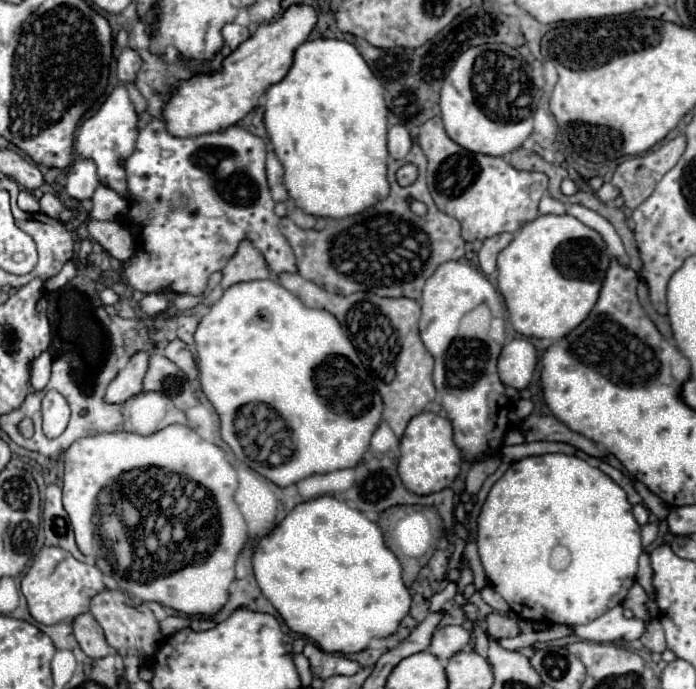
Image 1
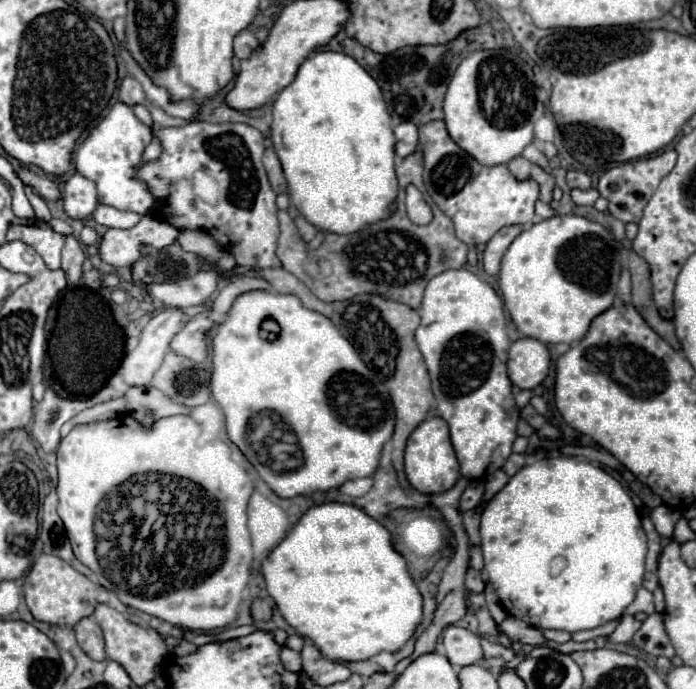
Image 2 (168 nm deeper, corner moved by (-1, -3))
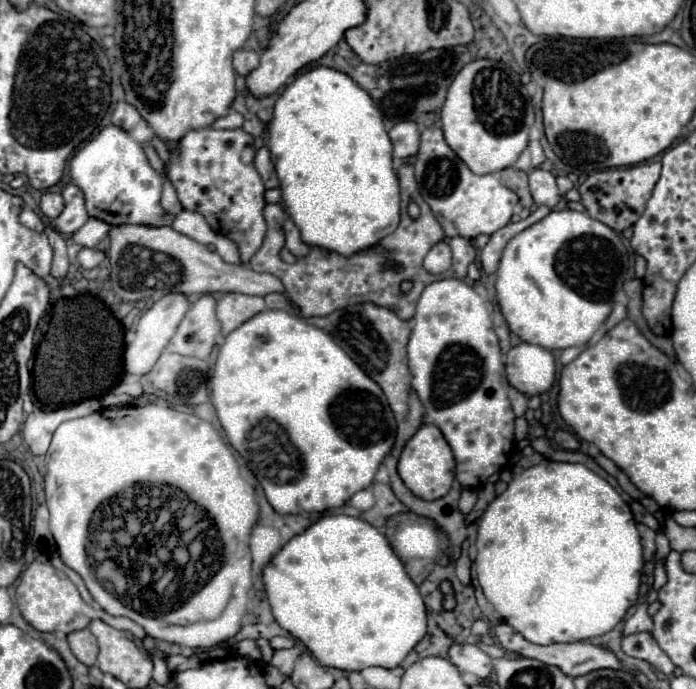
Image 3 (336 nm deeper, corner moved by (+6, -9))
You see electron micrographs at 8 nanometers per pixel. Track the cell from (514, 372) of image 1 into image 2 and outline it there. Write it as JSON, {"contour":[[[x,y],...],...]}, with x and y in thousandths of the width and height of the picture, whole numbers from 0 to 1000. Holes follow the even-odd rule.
{"contour":[[[749,491],[734,499],[728,537],[740,560],[763,566],[774,560],[792,534],[792,517],[780,496],[766,491]]]}

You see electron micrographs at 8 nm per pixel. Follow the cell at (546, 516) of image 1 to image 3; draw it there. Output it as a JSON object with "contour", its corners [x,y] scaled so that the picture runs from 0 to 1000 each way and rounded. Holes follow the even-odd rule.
{"contour":[[[784,668],[779,673],[761,676],[750,688],[744,688],[730,708],[713,720],[698,743],[690,752],[687,761],[687,778],[684,778],[684,830],[687,830],[687,848],[701,868],[701,874],[713,882],[713,888],[721,894],[727,906],[741,911],[756,929],[770,935],[787,936],[793,932],[830,932],[845,929],[851,923],[865,923],[876,917],[899,891],[899,885],[914,874],[920,842],[922,842],[922,792],[920,792],[920,775],[914,769],[914,755],[905,743],[905,734],[891,723],[891,717],[859,688],[845,682],[839,673],[816,673],[816,671],[793,671]]]}

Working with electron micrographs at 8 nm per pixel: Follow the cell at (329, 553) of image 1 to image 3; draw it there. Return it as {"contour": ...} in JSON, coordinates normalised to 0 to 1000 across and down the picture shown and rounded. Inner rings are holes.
{"contour":[[[463,749],[434,775],[417,781],[382,819],[376,842],[397,903],[434,929],[448,952],[471,970],[500,975],[529,967],[569,970],[612,920],[612,880],[601,851],[586,839],[557,784],[534,761],[509,749]]]}

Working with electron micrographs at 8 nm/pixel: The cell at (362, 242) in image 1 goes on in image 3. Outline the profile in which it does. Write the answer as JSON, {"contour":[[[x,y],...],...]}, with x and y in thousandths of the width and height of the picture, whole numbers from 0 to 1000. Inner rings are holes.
{"contour":[[[578,238],[572,244],[572,264],[575,264],[575,284],[578,284],[578,299],[575,299],[575,325],[572,331],[557,340],[555,345],[549,345],[543,354],[517,363],[506,372],[491,372],[486,366],[474,366],[466,360],[448,360],[443,372],[431,374],[422,383],[411,383],[402,374],[402,363],[408,360],[408,334],[405,334],[405,319],[408,319],[408,308],[399,296],[385,296],[379,302],[379,316],[385,325],[385,337],[379,345],[376,360],[362,372],[359,377],[359,389],[368,395],[385,395],[394,398],[405,406],[405,412],[411,415],[408,427],[385,427],[382,444],[385,447],[408,447],[414,450],[414,433],[428,441],[431,456],[437,462],[443,459],[471,459],[474,453],[503,444],[503,441],[514,441],[514,438],[534,438],[552,447],[560,447],[563,453],[569,453],[578,464],[589,464],[595,459],[598,450],[598,438],[603,424],[626,406],[638,406],[638,403],[667,403],[670,401],[670,389],[675,380],[681,380],[684,374],[684,360],[675,348],[655,343],[655,345],[641,345],[629,319],[624,316],[621,305],[615,302],[615,296],[609,296],[606,284],[598,279],[598,261],[595,261],[595,244],[592,238]],[[586,290],[598,290],[598,296],[603,299],[603,316],[601,319],[589,319],[589,313],[583,311],[583,296]],[[641,348],[649,360],[649,386],[647,392],[635,395],[635,398],[618,398],[606,389],[606,377],[615,369],[615,363],[632,351]],[[578,409],[592,409],[592,421],[589,424],[578,424],[575,412]]]}

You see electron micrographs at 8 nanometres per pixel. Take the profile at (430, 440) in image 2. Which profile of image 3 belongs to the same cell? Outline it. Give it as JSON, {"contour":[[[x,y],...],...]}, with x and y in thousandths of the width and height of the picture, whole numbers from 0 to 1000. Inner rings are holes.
{"contour":[[[624,615],[603,618],[603,624],[583,642],[572,668],[572,688],[589,714],[606,726],[629,726],[644,717],[652,700],[652,662],[635,627]]]}

